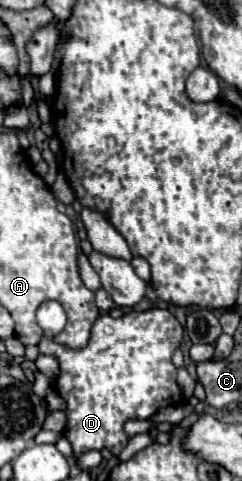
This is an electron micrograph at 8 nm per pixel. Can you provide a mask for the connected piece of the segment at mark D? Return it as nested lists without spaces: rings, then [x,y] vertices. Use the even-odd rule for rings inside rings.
[[[43,302],[36,311],[36,321],[43,330],[39,351],[59,357],[61,373],[55,381],[55,389],[67,401],[69,423],[65,437],[75,457],[91,449],[109,449],[113,455],[119,455],[127,445],[127,437],[123,437],[123,423],[127,419],[147,419],[161,407],[181,401],[177,369],[171,363],[171,355],[181,343],[183,327],[171,311],[131,311],[119,319],[101,315],[83,349],[71,349],[53,341],[67,324],[67,315],[59,302]]]

